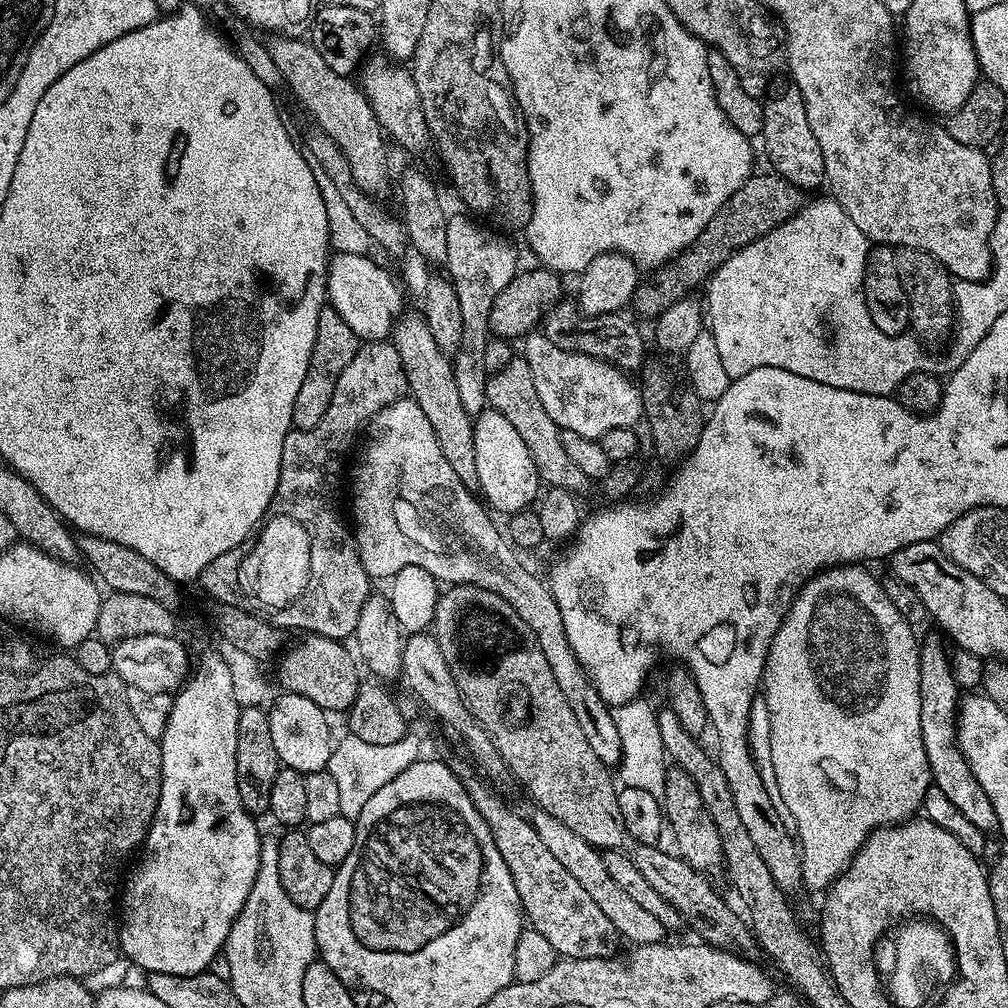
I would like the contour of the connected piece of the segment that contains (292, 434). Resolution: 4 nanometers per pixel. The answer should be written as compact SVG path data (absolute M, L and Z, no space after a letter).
M364 342L350 358L350 366L342 370L341 377L337 379L334 386L334 398L330 398L330 407L324 408L320 413L317 424L311 427L310 437L304 436L301 431L290 430L282 442L282 462L280 463L280 477L276 492L272 496L271 515L286 515L290 520L297 520L301 523L309 535L310 542L310 576L309 584L305 592L291 605L292 624L296 628L301 628L301 633L314 636L325 636L328 639L347 641L355 633L358 626L358 614L362 614L362 606L368 600L373 591L373 581L370 579L367 570L362 566L360 551L356 548L356 540L351 529L344 525L344 516L340 506L342 500L342 490L334 490L334 482L342 482L336 468L328 468L328 460L318 462L308 458L308 450L298 451L296 443L303 438L305 445L313 444L311 451L321 451L329 456L335 454L349 453L352 443L356 440L356 431L363 429L372 417L378 415L386 406L390 406L395 400L401 399L409 391L407 376L403 370L402 358L399 357L398 350L392 342Z

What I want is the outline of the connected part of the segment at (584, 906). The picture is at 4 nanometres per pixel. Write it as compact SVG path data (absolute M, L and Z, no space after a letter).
M468 764L455 765L456 777L464 783L466 794L470 794L470 802L474 802L486 826L490 826L494 846L498 846L498 854L502 854L502 862L506 862L506 870L510 870L514 878L514 890L518 890L520 906L527 923L550 942L557 957L615 957L616 947L622 944L622 937L616 931L614 922L610 922L610 918L602 914L601 908L594 903L594 898L586 894L586 889L567 872L566 866L562 866L562 862L558 862L558 858L550 854L550 849L542 843L542 838L538 838L538 830L534 830L531 819L514 812L498 793L492 792L490 785L483 784L472 773L473 765Z

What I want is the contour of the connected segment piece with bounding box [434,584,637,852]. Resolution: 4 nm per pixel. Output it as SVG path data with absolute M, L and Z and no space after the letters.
M453 584L441 591L437 601L434 635L438 646L442 646L450 674L454 674L454 682L458 682L466 706L490 734L494 746L502 754L505 769L532 795L535 807L558 818L562 826L570 826L574 834L604 852L621 852L632 846L637 837L630 831L625 813L624 816L620 813L617 781L614 776L612 781L609 765L602 763L590 742L586 742L586 734L582 734L582 726L578 726L578 718L574 718L570 702L566 702L566 692L555 682L538 638L518 616L514 606L485 588Z

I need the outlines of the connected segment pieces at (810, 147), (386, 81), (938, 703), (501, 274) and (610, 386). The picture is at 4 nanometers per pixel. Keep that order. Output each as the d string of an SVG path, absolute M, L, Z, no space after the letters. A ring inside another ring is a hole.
M791 82L785 84L785 88L778 89L776 93L773 91L767 97L769 100L763 101L762 141L764 140L764 148L768 151L768 160L772 163L771 171L794 187L809 190L808 188L816 188L825 183L822 150L818 146L818 138L814 138L814 130L810 130L806 106L802 102L798 86Z
M372 54L367 57L366 63L359 73L358 83L363 88L364 97L370 102L380 127L384 129L385 133L393 141L396 139L402 147L420 152L427 144L429 146L432 132L428 129L424 113L425 103L418 94L418 86L407 67L394 66L393 61L387 55L379 55Z
M932 636L928 641L923 641L923 643L920 644L922 742L926 746L926 758L932 771L932 784L938 790L942 790L942 794L946 794L946 798L950 798L950 802L954 802L954 806L958 806L958 810L962 810L962 815L964 815L969 822L974 822L974 826L978 826L978 830L982 830L985 834L996 834L1000 831L998 814L994 814L994 806L990 802L990 798L986 798L982 786L978 786L978 778L974 778L972 767L966 762L966 758L960 749L960 743L956 741L956 717L960 711L962 688L956 683L955 676L952 673L950 652L944 649L945 641L943 639L941 640L942 641L936 636Z
M449 215L446 226L446 261L447 279L452 281L458 294L458 306L462 306L462 322L464 333L460 343L459 352L455 353L451 361L454 380L458 384L459 397L465 406L466 414L477 417L485 410L486 386L490 374L486 370L486 358L484 351L490 339L488 331L488 319L490 310L494 306L494 296L502 294L506 286L516 277L518 265L516 265L516 248L508 240L499 236L499 231L491 227L483 228L471 220L473 217ZM496 231L496 232L491 232ZM496 268L496 277L492 280L492 271Z
M545 338L540 342L533 346L532 353L527 353L526 359L534 374L538 398L542 398L546 414L550 414L561 430L596 442L608 430L631 428L641 423L644 416L641 389L632 385L633 377L627 371L604 358L556 348L554 342Z

